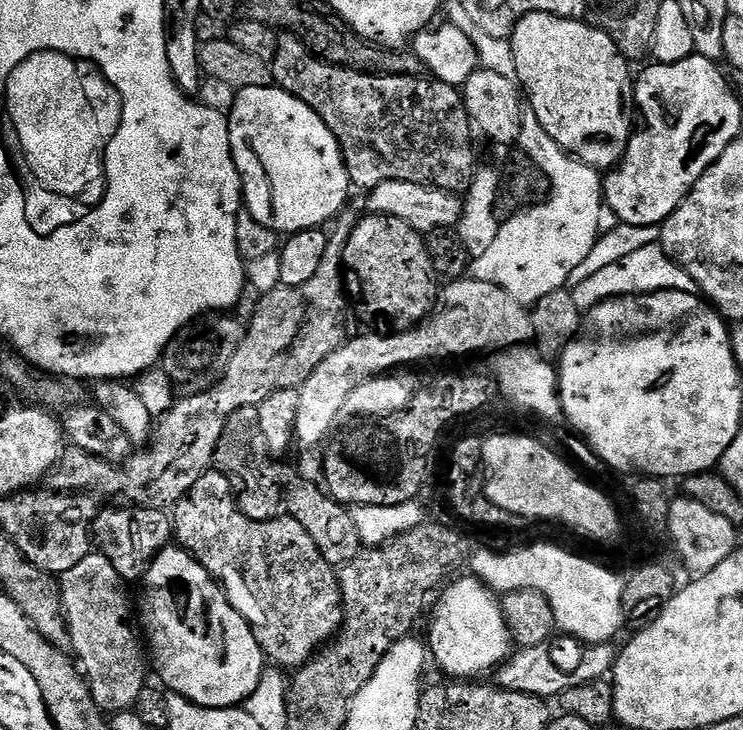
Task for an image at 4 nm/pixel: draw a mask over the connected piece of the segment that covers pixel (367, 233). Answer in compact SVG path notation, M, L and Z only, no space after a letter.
M361 215L344 247L344 266L360 283L360 300L369 318L376 320L377 333L410 330L428 319L437 307L436 295L442 288L436 285L438 277L425 237L414 226L406 226L402 218Z

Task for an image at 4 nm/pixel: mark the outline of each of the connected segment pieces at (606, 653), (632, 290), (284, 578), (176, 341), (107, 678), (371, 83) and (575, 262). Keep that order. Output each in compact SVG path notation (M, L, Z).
M549 643L542 646L526 647L517 649L503 664L497 667L494 677L495 683L504 689L515 692L542 697L547 700L559 697L568 688L575 684L585 684L588 681L605 679L616 667L618 648L615 643L593 644L583 650L580 666L574 676L568 676L554 660Z
M659 243L644 246L634 254L603 267L598 274L591 275L570 291L574 306L578 306L581 314L587 314L594 306L619 296L644 296L648 292L685 292L691 296L700 296L698 282L694 282L694 278L690 278L690 274L686 274L682 266L678 266L668 257Z
M209 470L174 506L174 536L179 547L195 556L228 595L230 606L242 614L265 657L284 670L295 670L312 659L322 645L344 626L337 569L318 550L302 522L291 518L251 520L242 512L230 482L221 472Z
M209 314L187 324L164 349L162 367L174 384L182 386L184 396L193 396L210 390L226 374L230 358L238 350L244 337L245 325L239 324L232 314Z
M103 554L82 558L74 570L59 573L58 579L64 617L68 620L70 648L87 679L94 702L105 714L135 709L138 694L142 694L146 686L146 652L134 623L133 601L132 604L128 601L129 585Z
M287 34L278 35L278 54L274 54L271 65L275 87L284 92L289 92L291 96L302 102L306 102L306 106L310 106L310 110L318 113L322 122L326 122L326 126L330 126L330 134L334 134L334 138L340 147L340 153L344 155L344 165L348 171L349 181L355 187L357 184L358 187L364 188L363 190L371 190L377 188L382 182L397 180L398 182L414 182L427 188L441 188L447 192L457 194L467 193L469 186L472 184L472 179L476 177L478 163L476 164L476 148L472 145L474 125L468 118L468 111L464 105L460 88L451 88L446 82L435 78L425 78L424 76L371 76L370 74L355 72L349 68L339 68L333 64L328 64L324 60L319 60L317 56L312 55L310 49L298 37Z
M525 115L520 127L518 148L530 158L534 158L538 166L542 166L542 170L548 175L548 181L552 183L551 193L543 204L534 204L514 218L503 221L498 234L494 234L493 244L483 254L471 257L467 275L478 282L490 282L490 286L506 290L506 294L510 294L514 302L531 306L546 298L546 294L561 291L570 274L585 261L596 240L602 235L598 230L598 213L602 211L605 203L604 186L601 173L562 151L558 142L554 142L554 138L550 138L550 134L542 130L542 122L538 122L536 116Z

